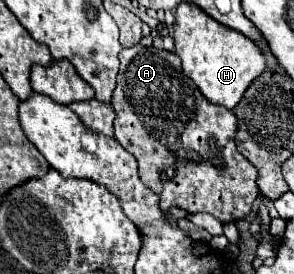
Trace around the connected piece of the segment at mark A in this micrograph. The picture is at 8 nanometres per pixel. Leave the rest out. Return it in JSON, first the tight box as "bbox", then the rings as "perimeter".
{"bbox":[113,44,259,222],"perimeter":[[[141,44],[137,46],[131,46],[127,50],[121,52],[119,56],[121,60],[121,66],[119,66],[119,74],[117,74],[117,88],[115,88],[115,104],[113,104],[113,110],[117,114],[115,118],[115,138],[119,140],[119,144],[131,152],[137,162],[139,162],[139,178],[143,180],[145,186],[149,186],[157,196],[159,196],[159,208],[163,212],[167,212],[171,206],[177,206],[189,214],[197,214],[197,212],[209,212],[213,214],[219,222],[233,222],[235,218],[245,218],[249,212],[251,212],[251,206],[253,206],[253,200],[257,198],[259,194],[259,188],[255,184],[255,178],[257,178],[257,172],[255,168],[251,166],[251,162],[247,158],[241,156],[241,152],[237,152],[237,146],[235,146],[235,132],[237,132],[237,120],[235,120],[235,114],[231,110],[225,110],[223,106],[215,106],[211,104],[201,92],[199,88],[195,86],[195,82],[191,78],[187,78],[181,70],[181,60],[177,58],[177,54],[173,52],[167,52],[163,48],[145,48]]]}

